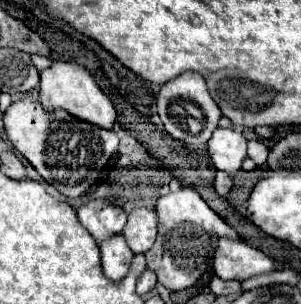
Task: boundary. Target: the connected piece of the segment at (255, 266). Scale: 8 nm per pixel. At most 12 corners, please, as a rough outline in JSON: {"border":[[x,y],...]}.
{"border":[[217,241],[213,269],[245,281],[275,263],[245,241]]}

